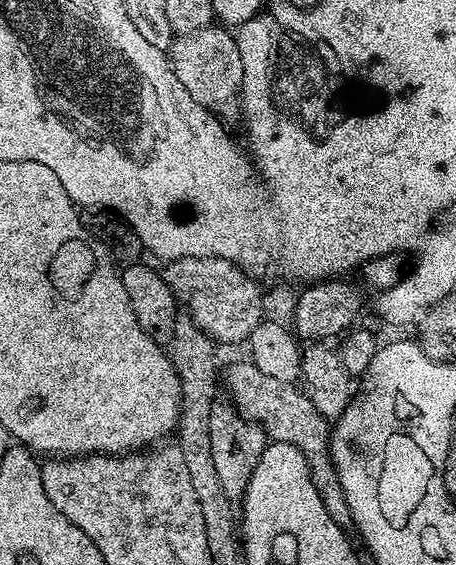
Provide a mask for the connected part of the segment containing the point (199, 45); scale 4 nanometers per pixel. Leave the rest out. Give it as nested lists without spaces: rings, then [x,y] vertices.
[[[221,26],[200,28],[186,36],[177,36],[167,49],[169,65],[175,78],[183,82],[187,94],[199,102],[208,112],[222,121],[238,119],[242,104],[243,62],[236,38],[226,36]]]

